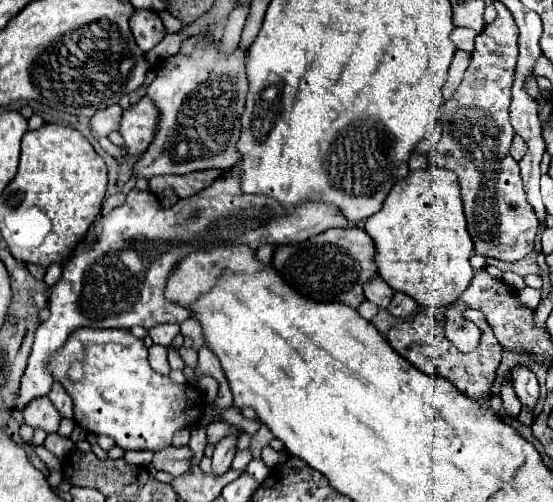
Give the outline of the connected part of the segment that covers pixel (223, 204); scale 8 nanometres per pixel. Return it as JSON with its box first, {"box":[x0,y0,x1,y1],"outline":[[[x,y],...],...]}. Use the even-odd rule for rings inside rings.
{"box":[18,168,358,408],"outline":[[[236,168],[226,170],[212,186],[190,198],[178,200],[170,208],[164,208],[156,194],[132,188],[122,206],[114,208],[100,220],[100,224],[90,228],[86,240],[76,246],[74,254],[64,264],[60,282],[50,288],[50,316],[36,330],[28,368],[22,376],[18,408],[24,408],[26,402],[50,392],[54,378],[48,370],[48,362],[76,330],[130,330],[132,326],[150,330],[158,324],[182,324],[192,318],[192,310],[170,302],[164,296],[170,274],[188,254],[218,246],[246,244],[250,250],[258,250],[262,244],[296,244],[328,228],[344,226],[358,224],[346,222],[338,210],[330,210],[330,206],[320,202],[306,202],[306,206],[298,206],[294,214],[286,214],[286,210],[272,198],[242,194]]]}

